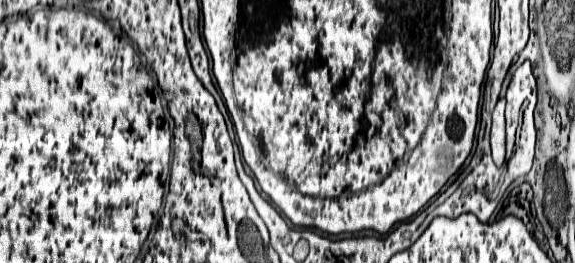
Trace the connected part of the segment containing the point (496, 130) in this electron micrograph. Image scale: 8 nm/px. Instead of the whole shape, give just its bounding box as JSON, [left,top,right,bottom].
[490,95,505,167]

